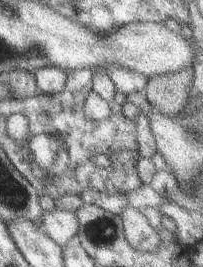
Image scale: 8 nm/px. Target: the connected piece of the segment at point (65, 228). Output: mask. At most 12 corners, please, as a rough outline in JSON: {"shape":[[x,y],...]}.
{"shape":[[43,210],[40,229],[59,247],[78,231],[75,212]]}

